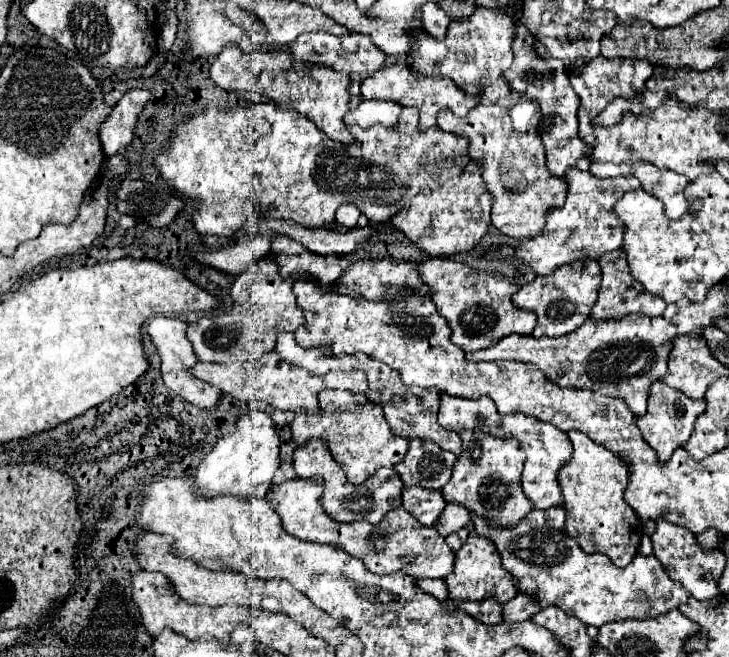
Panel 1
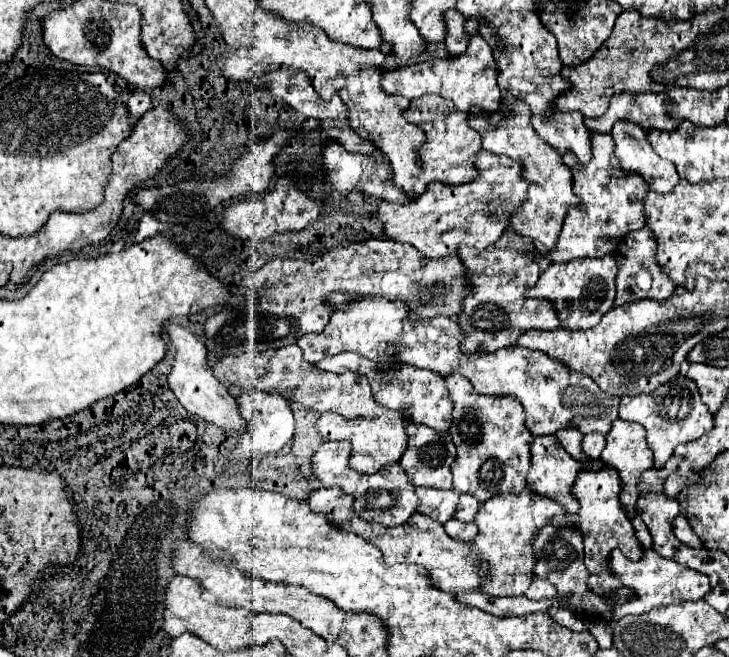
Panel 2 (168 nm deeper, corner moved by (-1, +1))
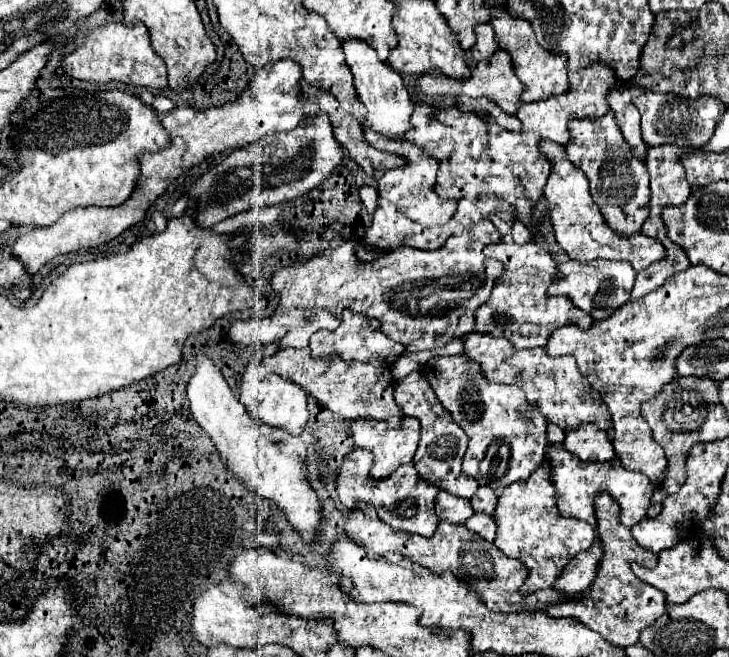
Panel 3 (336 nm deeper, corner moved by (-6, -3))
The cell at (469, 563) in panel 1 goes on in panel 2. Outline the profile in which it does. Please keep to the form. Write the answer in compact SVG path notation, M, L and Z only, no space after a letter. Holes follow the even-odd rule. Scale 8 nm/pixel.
M528 487L520 495L506 493L506 495L496 495L494 499L488 499L486 503L482 503L474 521L480 531L476 539L472 541L472 545L476 547L478 557L490 565L482 591L496 597L524 595L524 591L530 587L534 579L534 563L536 563L532 541L534 541L534 535L538 535L538 531L544 525L554 525L554 527L572 525L570 513L562 505L546 497L540 497L534 491L528 491Z

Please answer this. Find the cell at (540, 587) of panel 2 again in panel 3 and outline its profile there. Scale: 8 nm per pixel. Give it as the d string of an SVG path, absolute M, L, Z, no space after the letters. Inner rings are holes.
M599 541L593 543L591 551L577 555L571 563L563 569L561 577L555 581L553 589L565 595L575 595L585 591L595 579L595 563L599 563Z

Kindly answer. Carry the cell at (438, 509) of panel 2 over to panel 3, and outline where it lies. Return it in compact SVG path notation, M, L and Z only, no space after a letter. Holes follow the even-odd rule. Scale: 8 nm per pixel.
M441 491L435 499L435 513L441 521L461 525L465 519L469 519L473 515L473 509L471 509L469 499L447 495L445 491Z

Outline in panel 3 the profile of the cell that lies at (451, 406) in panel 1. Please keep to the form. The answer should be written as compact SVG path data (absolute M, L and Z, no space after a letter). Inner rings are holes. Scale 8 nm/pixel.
M549 445L545 453L545 463L549 463L551 483L557 493L557 509L563 517L575 517L595 527L593 497L597 491L607 491L615 497L615 501L619 501L625 527L633 527L647 515L647 507L651 499L651 487L647 487L647 477L643 473L625 471L623 467L619 467L619 459L611 459L603 463L583 463L581 459L577 459L577 455L571 455L565 447Z

